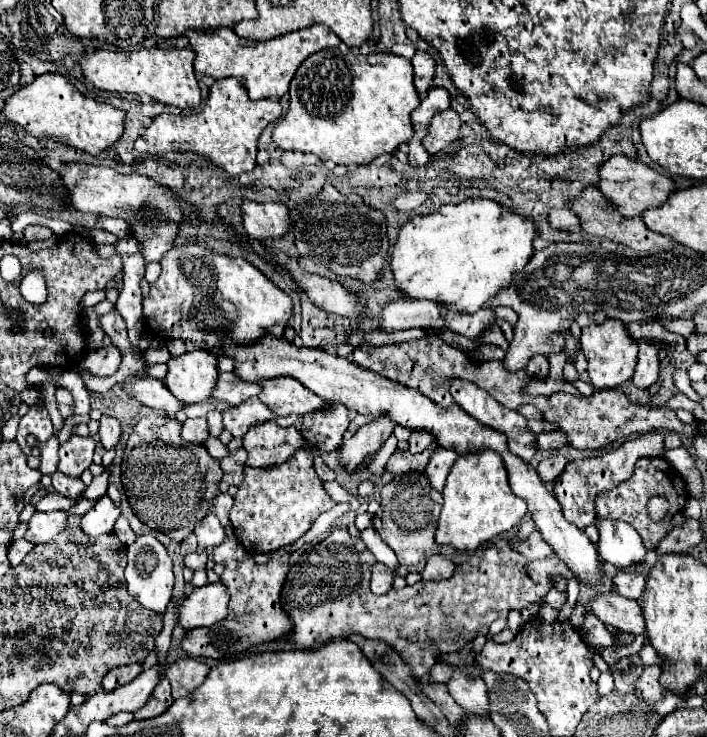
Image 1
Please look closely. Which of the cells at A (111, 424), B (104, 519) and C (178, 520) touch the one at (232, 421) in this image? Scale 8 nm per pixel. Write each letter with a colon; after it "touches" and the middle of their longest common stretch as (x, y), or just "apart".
A: apart
B: apart
C: apart

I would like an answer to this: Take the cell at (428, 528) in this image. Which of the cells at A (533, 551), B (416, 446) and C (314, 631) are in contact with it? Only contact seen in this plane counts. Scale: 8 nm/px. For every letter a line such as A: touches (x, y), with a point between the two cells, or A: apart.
A: apart
B: apart
C: touches (369, 584)

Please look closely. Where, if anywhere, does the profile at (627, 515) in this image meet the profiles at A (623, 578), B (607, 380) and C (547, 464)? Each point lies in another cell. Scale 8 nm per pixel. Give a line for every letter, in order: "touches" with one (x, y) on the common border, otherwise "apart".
A: apart
B: apart
C: apart

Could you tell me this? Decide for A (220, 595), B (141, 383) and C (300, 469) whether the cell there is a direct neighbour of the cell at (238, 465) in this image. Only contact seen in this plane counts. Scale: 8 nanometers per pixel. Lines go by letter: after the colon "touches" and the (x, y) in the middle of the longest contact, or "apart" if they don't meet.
A: apart
B: apart
C: touches (244, 476)

